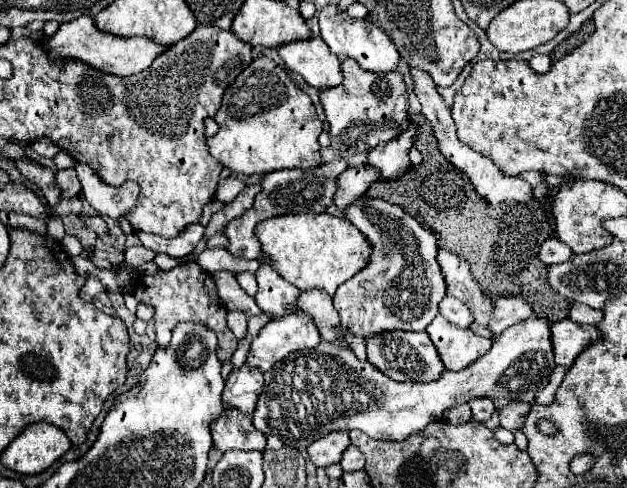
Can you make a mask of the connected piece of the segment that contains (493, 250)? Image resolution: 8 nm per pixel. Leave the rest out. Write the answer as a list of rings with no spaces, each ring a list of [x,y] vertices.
[[[416,113],[412,115],[412,121],[418,125],[414,147],[422,153],[424,161],[418,167],[408,169],[408,173],[398,179],[372,183],[366,191],[366,197],[380,197],[394,205],[400,205],[402,209],[410,209],[412,217],[416,217],[424,227],[436,233],[440,249],[446,249],[468,261],[474,281],[486,295],[520,295],[530,303],[536,315],[546,315],[550,317],[550,321],[566,319],[574,303],[566,297],[556,295],[546,279],[548,265],[538,259],[542,241],[546,241],[552,233],[552,227],[548,223],[550,209],[526,203],[502,203],[496,207],[488,205],[474,191],[466,175],[452,163],[444,161],[438,151],[436,137],[432,137],[432,129],[426,125],[424,115]]]

